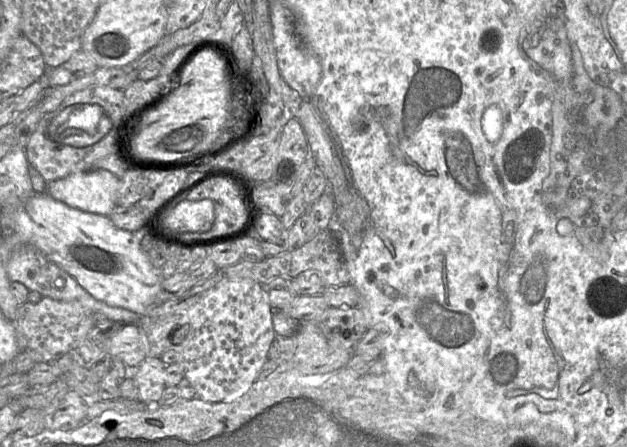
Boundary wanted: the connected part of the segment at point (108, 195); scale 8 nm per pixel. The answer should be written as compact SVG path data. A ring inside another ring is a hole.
M94 169L50 181L45 192L72 208L109 216L117 206L119 180L108 170Z

